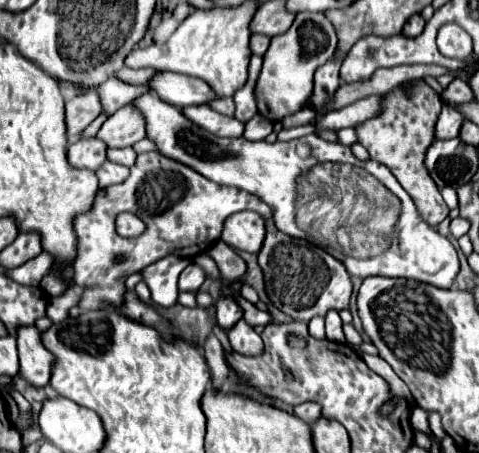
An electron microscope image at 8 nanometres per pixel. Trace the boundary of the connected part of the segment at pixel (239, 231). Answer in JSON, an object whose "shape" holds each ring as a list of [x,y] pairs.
{"shape":[[[241,211],[225,221],[221,239],[241,251],[257,253],[265,239],[265,219],[255,211]]]}

